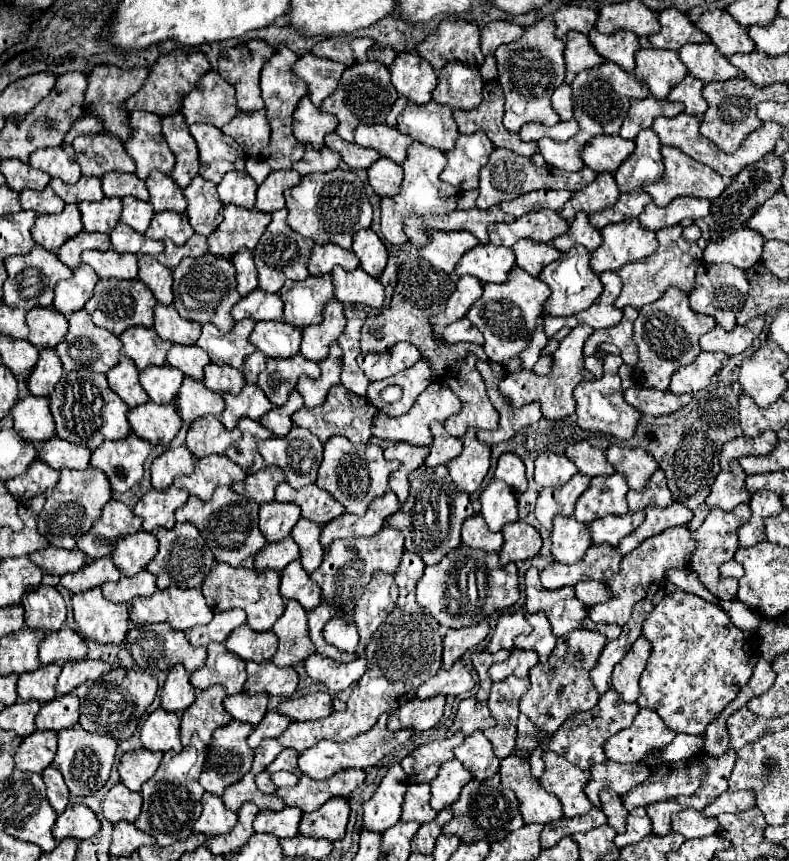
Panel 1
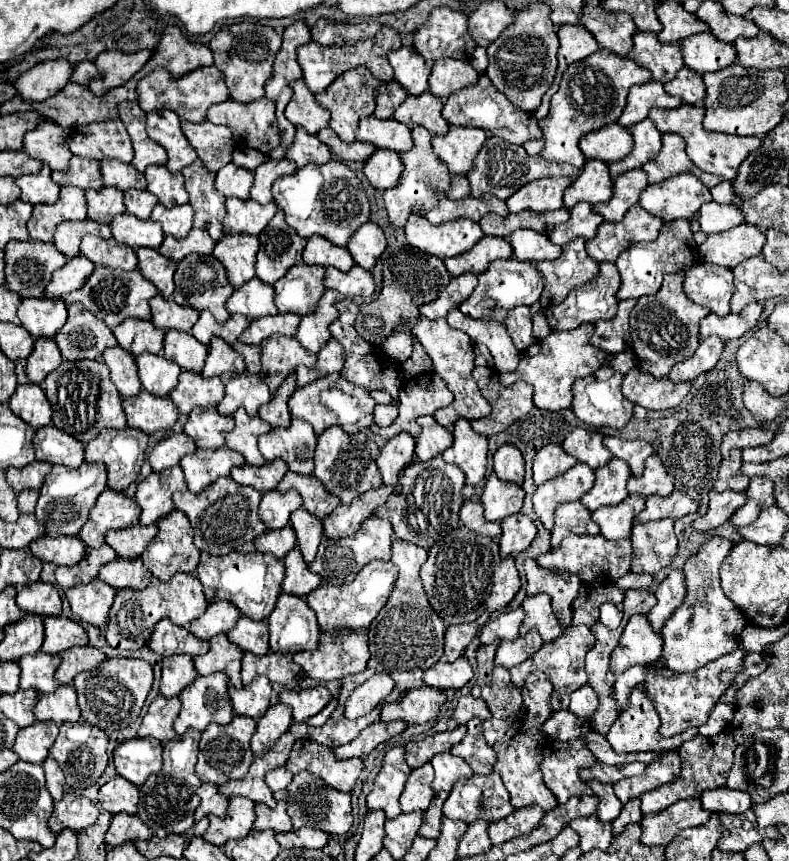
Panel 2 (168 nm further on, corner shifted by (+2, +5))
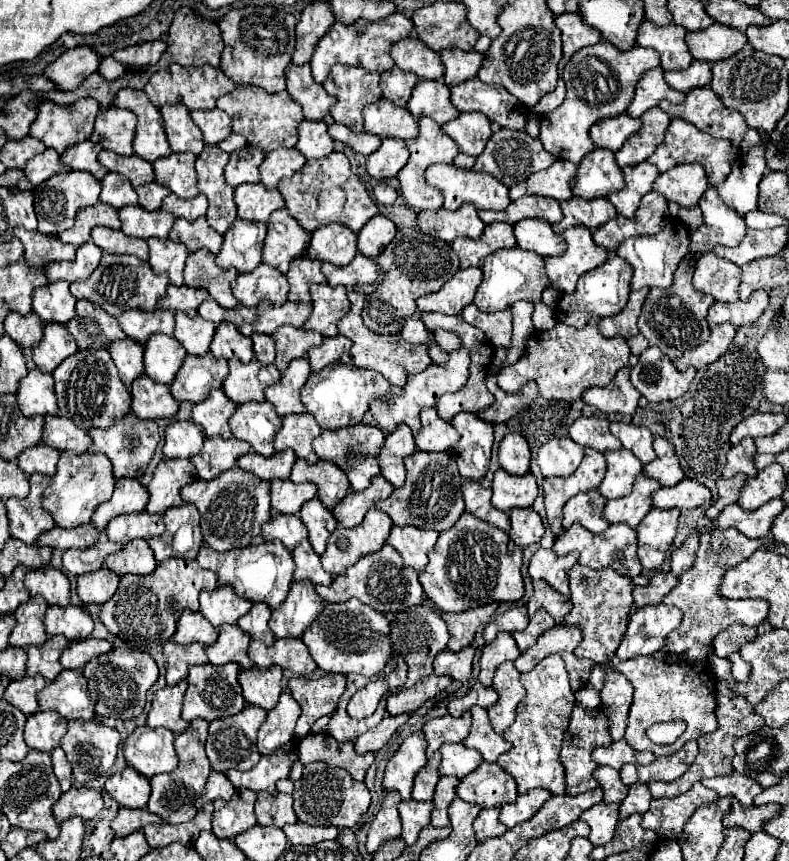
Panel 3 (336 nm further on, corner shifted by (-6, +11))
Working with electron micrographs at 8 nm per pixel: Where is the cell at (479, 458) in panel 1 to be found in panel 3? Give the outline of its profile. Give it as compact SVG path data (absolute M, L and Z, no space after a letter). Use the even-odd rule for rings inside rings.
M459 412L451 424L461 434L459 442L449 450L463 478L479 480L489 470L491 446L493 446L493 426L481 420L477 414Z

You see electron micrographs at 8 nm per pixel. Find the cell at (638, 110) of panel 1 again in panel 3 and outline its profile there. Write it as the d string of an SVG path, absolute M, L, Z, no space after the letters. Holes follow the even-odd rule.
M653 68L653 70L645 72L645 76L641 76L641 80L637 82L635 96L633 96L633 102L627 108L627 114L639 118L639 116L643 116L645 110L657 106L659 100L669 100L673 104L683 104L685 94L679 92L679 90L673 90L665 82L661 68Z

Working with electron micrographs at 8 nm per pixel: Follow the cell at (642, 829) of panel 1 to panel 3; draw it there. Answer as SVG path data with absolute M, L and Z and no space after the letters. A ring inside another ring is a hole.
M633 784L629 786L629 794L627 798L621 802L621 810L619 810L619 818L625 820L627 816L639 812L643 814L647 808L649 808L649 802L651 802L651 792L645 784Z

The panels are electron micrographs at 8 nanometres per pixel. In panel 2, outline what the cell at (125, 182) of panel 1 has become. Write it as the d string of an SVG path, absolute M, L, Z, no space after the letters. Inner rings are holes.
M105 158L105 162L101 162L101 174L105 186L113 186L123 192L129 188L137 188L137 190L147 188L145 176L139 170L135 170L133 164L123 164L119 160Z

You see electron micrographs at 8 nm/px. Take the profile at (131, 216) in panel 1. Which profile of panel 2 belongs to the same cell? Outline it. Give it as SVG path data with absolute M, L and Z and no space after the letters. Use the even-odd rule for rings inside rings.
M127 190L125 192L125 208L129 214L141 218L141 220L147 220L153 206L157 204L157 198L147 192L147 190Z

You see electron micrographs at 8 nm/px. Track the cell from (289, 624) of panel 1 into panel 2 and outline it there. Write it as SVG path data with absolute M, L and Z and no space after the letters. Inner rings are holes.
M281 592L269 622L269 646L277 654L317 650L321 628L305 598Z

